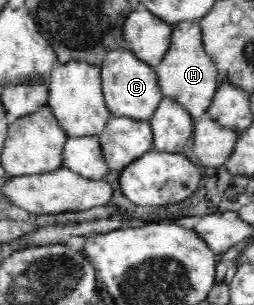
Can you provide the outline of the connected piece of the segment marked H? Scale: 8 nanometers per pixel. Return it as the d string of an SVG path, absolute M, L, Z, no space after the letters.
M185 20L173 25L169 50L165 52L165 58L162 58L156 72L163 96L184 106L192 117L201 118L209 110L219 84L218 70L213 59L204 51L199 20Z

